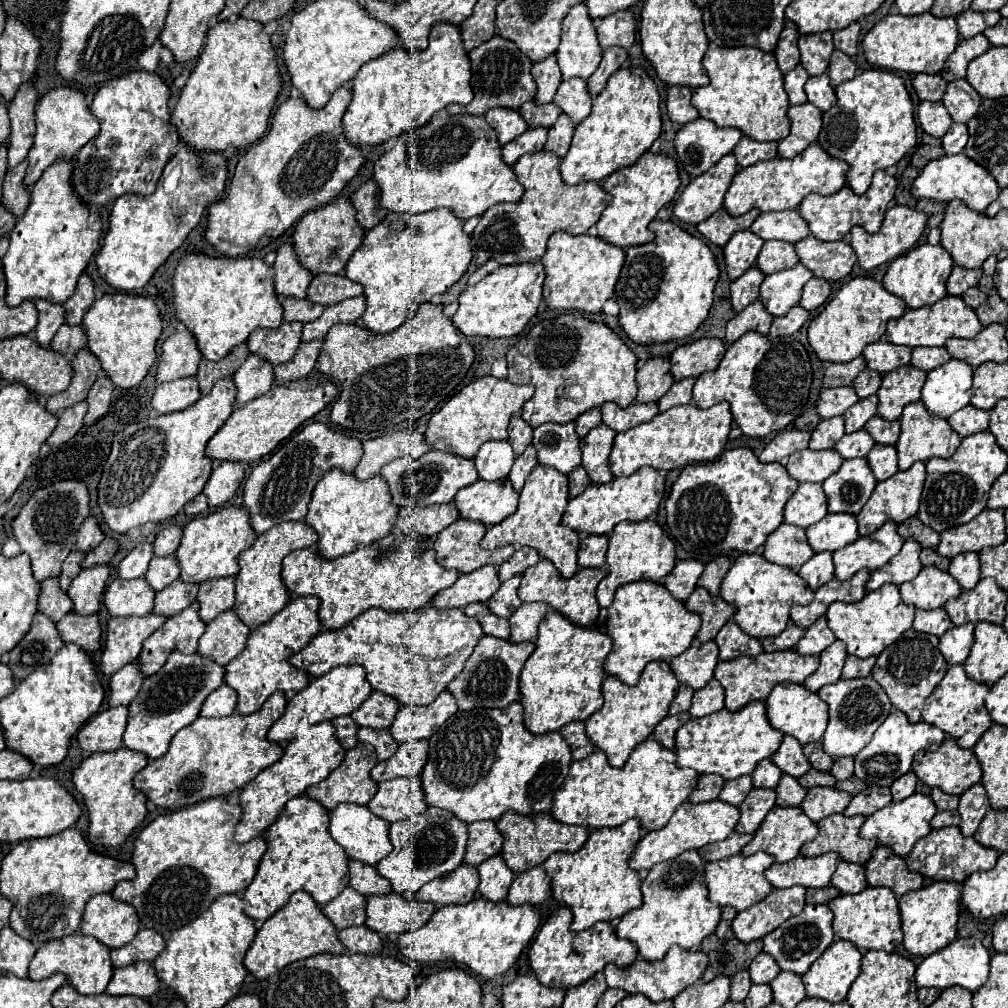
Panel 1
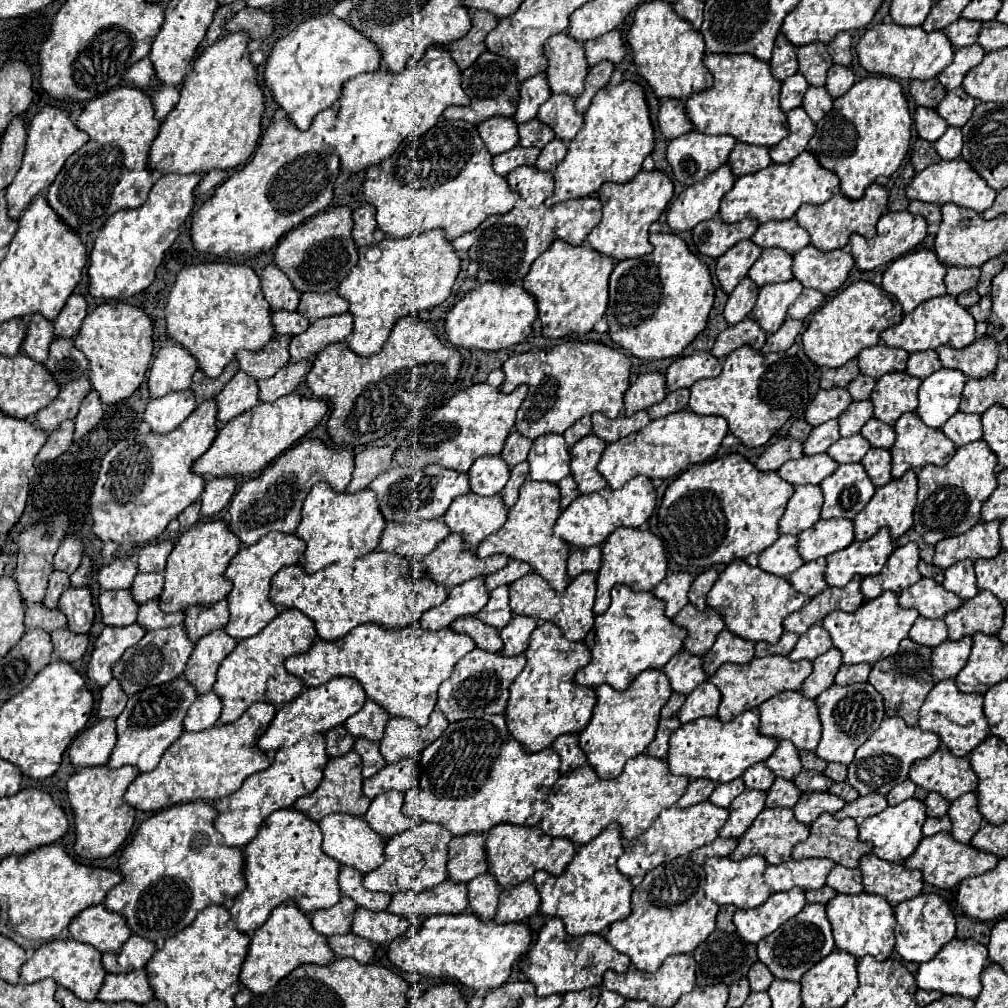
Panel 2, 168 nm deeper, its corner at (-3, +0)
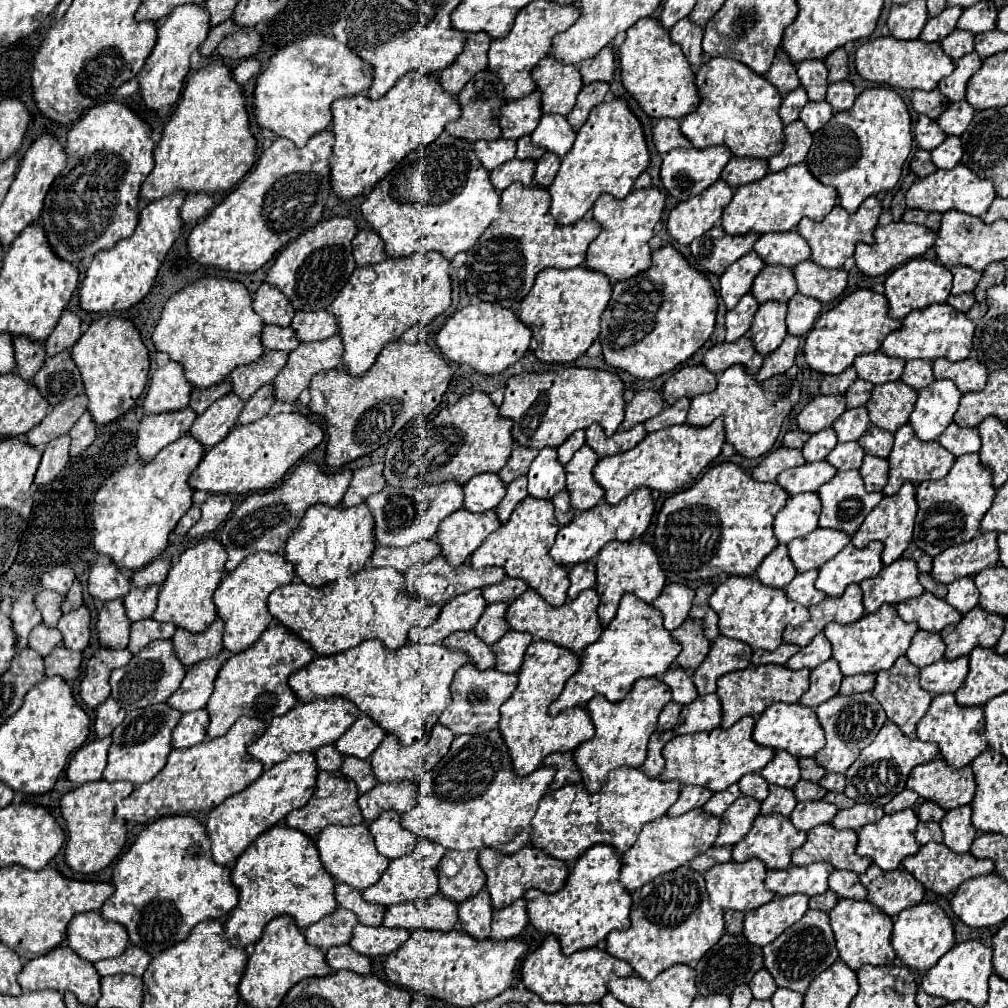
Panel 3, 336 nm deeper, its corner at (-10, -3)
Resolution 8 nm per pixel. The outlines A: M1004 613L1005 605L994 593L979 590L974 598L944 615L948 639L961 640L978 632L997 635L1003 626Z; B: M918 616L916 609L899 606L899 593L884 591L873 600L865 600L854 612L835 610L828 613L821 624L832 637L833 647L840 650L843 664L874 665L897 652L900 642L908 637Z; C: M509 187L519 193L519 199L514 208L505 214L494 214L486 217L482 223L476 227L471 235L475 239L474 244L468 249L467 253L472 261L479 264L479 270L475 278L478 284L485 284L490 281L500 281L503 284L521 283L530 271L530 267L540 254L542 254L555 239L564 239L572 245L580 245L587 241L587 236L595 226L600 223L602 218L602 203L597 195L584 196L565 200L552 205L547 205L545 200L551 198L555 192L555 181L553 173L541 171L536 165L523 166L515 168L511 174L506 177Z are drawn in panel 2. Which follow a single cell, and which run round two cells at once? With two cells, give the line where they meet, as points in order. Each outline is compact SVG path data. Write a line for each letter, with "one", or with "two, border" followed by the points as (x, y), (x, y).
A: one
B: one
C: one

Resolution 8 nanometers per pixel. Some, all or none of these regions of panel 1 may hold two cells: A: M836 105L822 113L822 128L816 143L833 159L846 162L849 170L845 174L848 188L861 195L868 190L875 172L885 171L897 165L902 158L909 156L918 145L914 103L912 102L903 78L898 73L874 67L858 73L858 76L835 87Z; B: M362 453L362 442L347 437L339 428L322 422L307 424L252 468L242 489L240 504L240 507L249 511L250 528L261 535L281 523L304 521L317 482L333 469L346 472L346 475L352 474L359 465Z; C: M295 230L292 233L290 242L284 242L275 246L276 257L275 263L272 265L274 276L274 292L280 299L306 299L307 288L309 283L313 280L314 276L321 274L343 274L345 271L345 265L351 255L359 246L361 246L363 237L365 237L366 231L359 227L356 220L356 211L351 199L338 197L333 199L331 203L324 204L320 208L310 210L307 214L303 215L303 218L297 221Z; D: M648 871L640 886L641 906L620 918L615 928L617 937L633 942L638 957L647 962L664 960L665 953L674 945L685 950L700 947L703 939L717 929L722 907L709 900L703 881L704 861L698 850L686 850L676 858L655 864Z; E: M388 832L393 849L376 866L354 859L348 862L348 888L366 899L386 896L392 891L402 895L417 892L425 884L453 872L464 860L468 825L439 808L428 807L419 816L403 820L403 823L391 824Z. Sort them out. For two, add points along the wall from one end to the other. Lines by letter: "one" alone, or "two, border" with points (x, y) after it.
A: one
B: one
C: two, border (290, 242), (297, 262), (312, 277)
D: one
E: two, border (376, 866), (376, 871), (389, 882), (389, 887), (392, 890)

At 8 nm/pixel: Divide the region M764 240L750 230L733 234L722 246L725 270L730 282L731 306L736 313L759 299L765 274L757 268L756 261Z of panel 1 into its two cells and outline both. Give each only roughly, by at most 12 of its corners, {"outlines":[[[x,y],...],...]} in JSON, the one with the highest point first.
{"outlines":[[[750,230],[722,246],[734,282],[752,266],[764,240]],[[756,265],[730,284],[736,313],[759,299],[765,274]]]}

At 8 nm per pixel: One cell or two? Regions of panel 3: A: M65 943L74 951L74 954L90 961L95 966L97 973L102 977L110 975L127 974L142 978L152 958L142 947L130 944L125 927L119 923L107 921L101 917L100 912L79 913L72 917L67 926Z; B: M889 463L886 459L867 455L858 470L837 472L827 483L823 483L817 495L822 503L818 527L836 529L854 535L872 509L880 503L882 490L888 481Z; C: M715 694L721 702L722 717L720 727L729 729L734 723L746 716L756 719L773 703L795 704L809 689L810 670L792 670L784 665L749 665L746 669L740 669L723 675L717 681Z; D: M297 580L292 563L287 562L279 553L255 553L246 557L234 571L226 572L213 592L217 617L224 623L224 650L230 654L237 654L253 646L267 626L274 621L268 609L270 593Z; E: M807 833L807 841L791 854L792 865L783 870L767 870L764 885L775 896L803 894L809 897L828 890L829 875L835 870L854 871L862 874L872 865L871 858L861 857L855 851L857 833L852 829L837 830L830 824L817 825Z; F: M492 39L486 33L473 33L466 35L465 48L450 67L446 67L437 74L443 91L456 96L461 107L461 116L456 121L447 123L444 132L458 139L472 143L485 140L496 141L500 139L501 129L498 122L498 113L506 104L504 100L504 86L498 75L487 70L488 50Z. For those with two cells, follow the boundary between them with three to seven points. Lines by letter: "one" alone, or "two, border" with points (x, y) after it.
A: two, border (129, 943), (121, 954), (102, 958), (93, 963)
B: two, border (858, 469), (864, 487), (868, 491), (881, 492)
C: one
D: one
E: two, border (792, 865), (802, 865), (823, 860), (835, 869)
F: two, border (486, 69), (479, 70), (456, 96)

